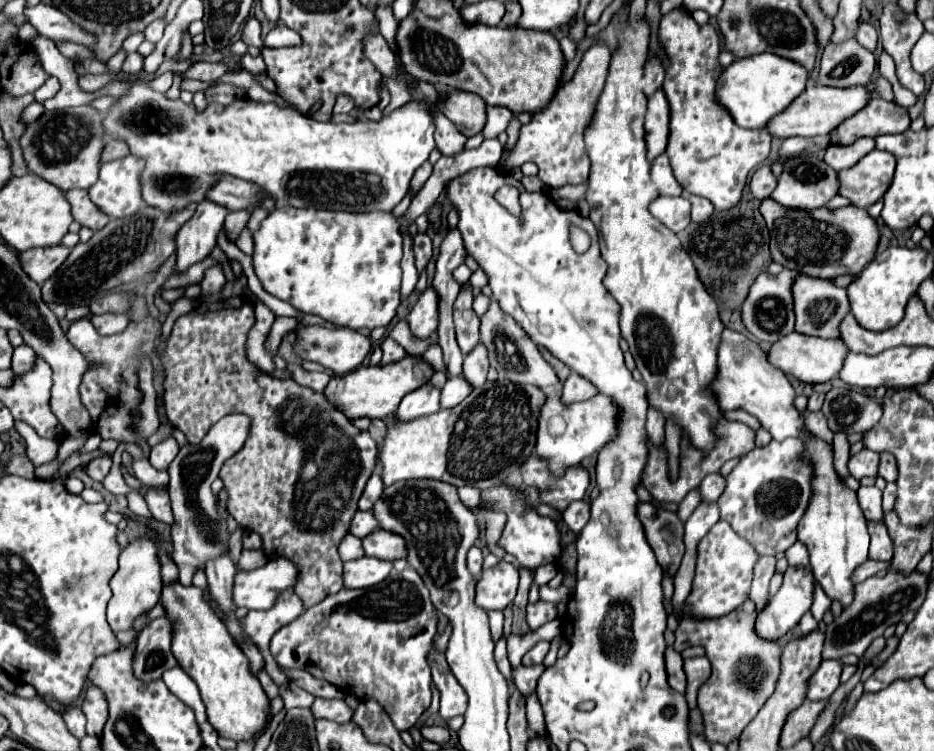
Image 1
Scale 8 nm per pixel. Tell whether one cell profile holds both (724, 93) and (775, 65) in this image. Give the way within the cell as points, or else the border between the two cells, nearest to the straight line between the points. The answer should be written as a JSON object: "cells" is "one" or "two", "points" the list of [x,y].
{"cells":"one","points":[[758,82]]}

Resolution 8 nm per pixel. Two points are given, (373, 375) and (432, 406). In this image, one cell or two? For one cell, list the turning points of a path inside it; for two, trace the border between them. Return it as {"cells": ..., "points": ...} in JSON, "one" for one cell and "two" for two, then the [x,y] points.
{"cells":"two","points":[[396,414],[401,400],[409,392],[414,392],[429,381]]}

